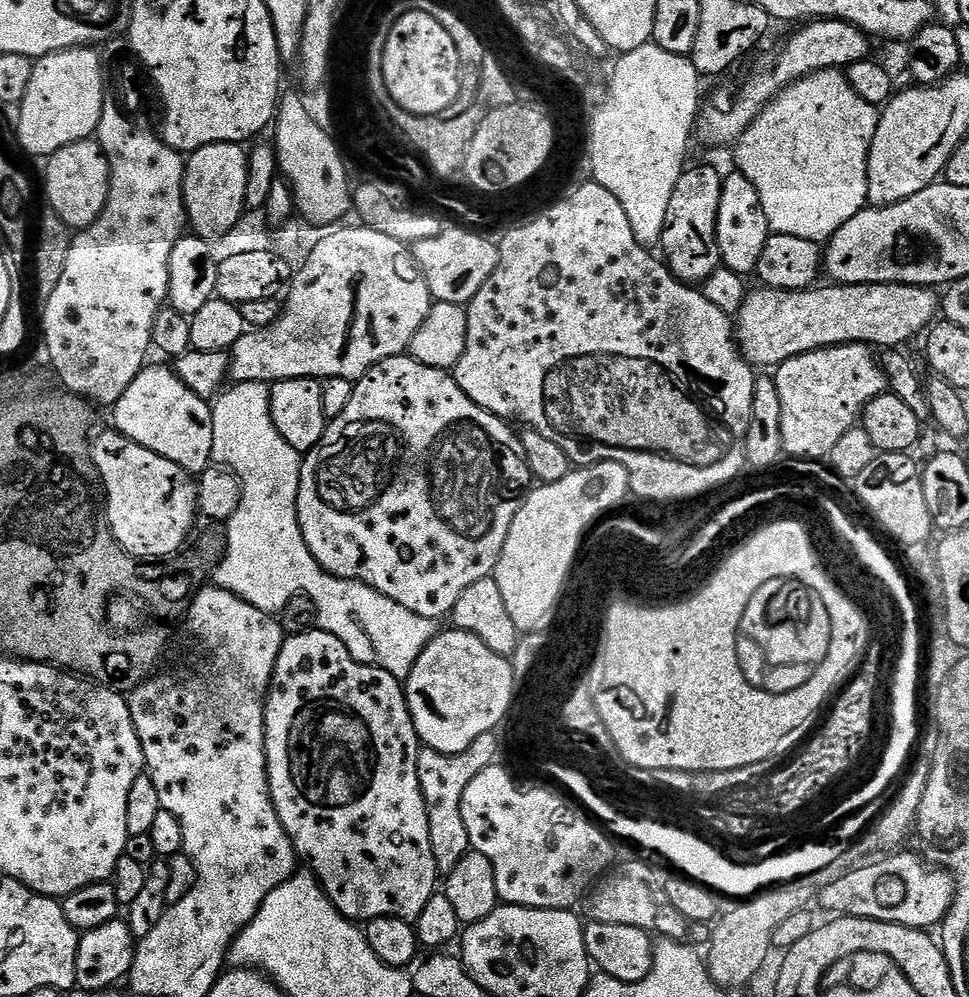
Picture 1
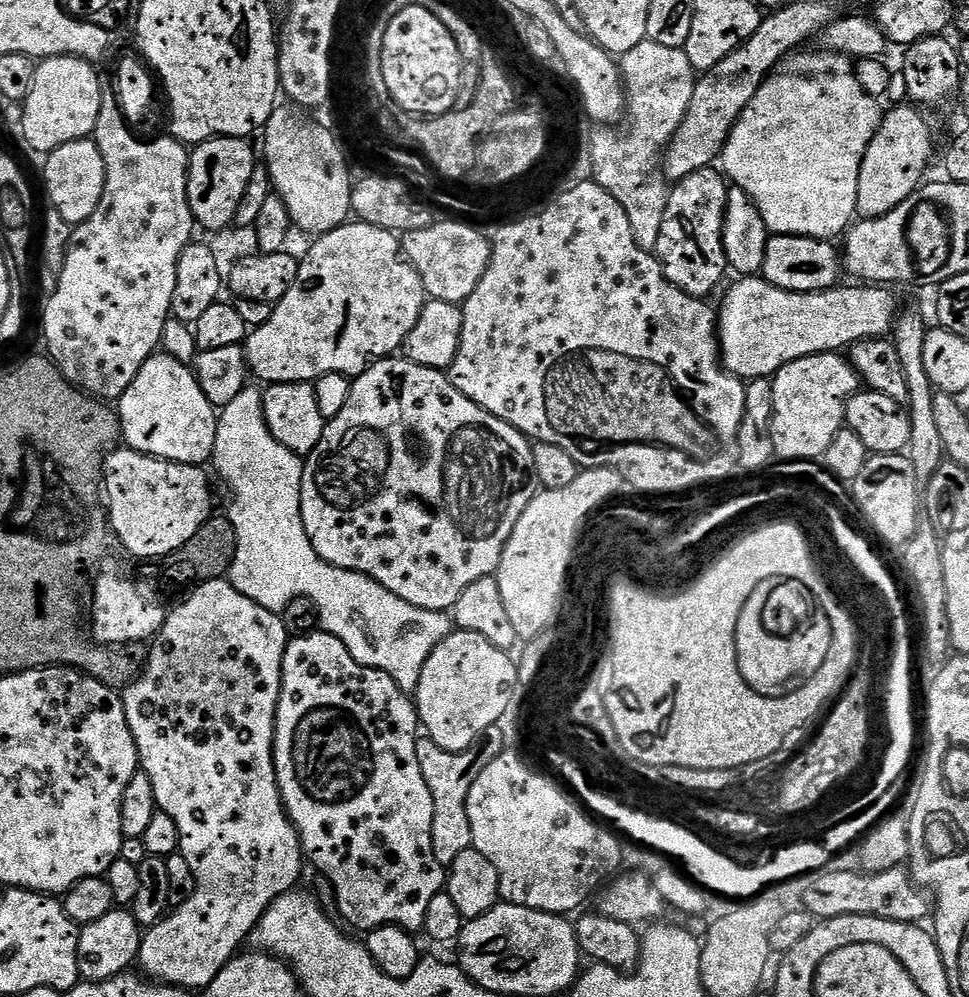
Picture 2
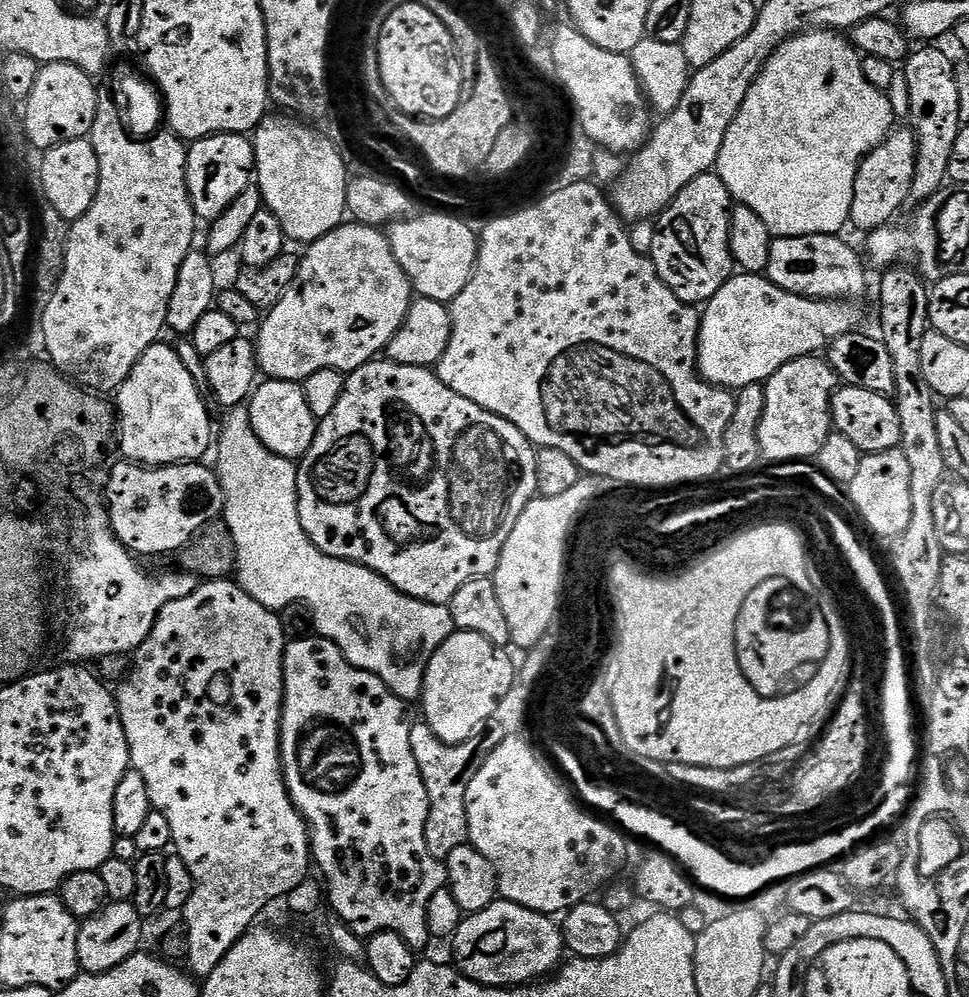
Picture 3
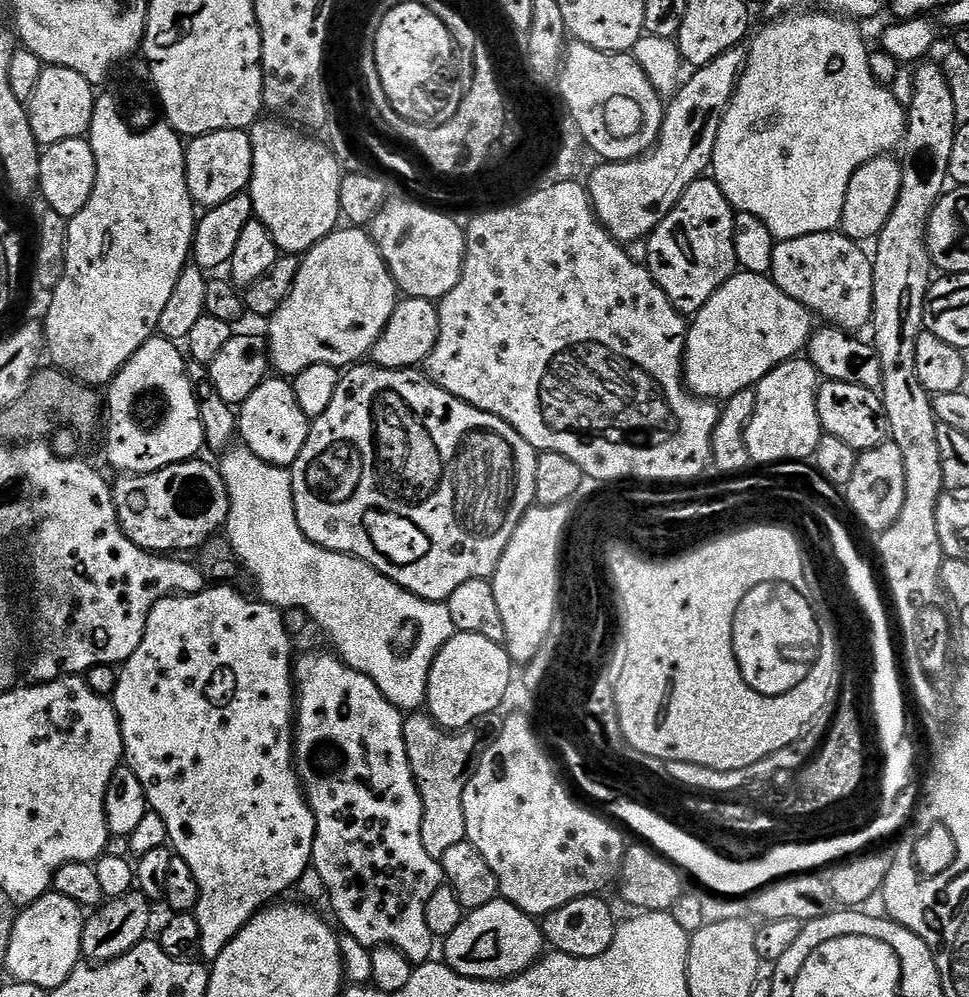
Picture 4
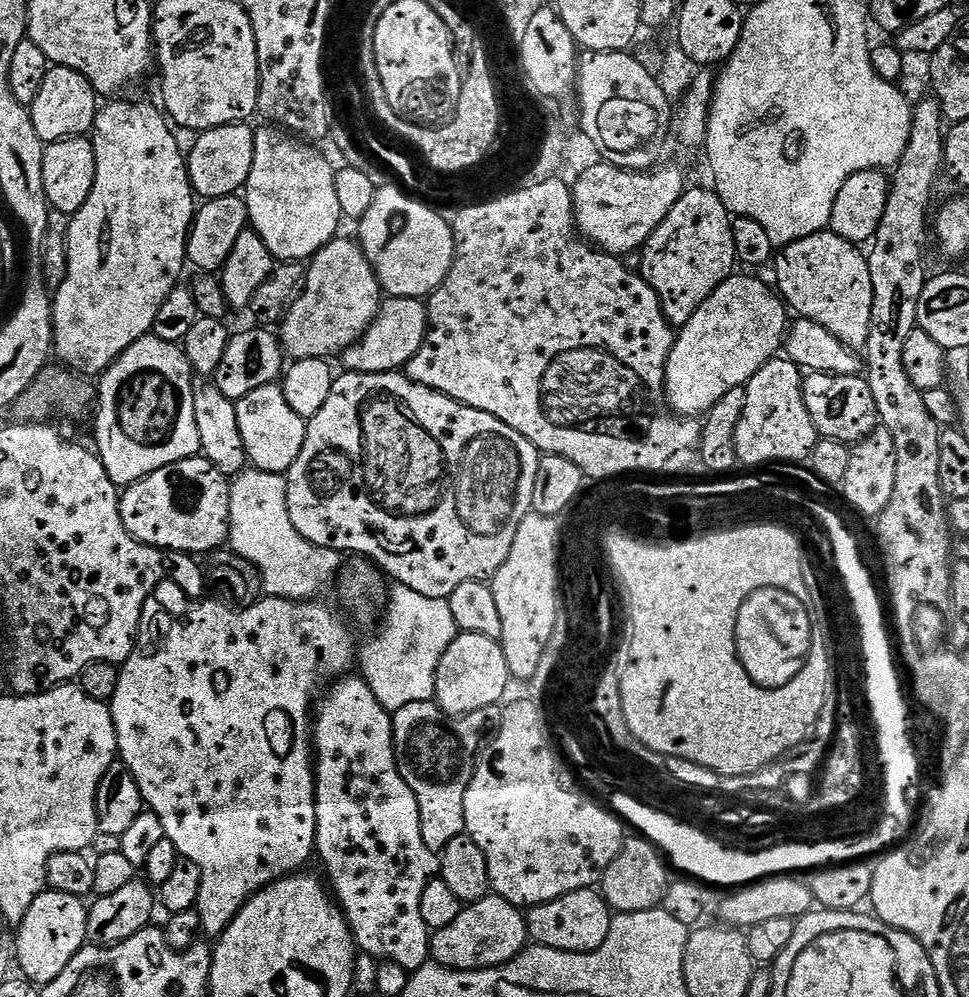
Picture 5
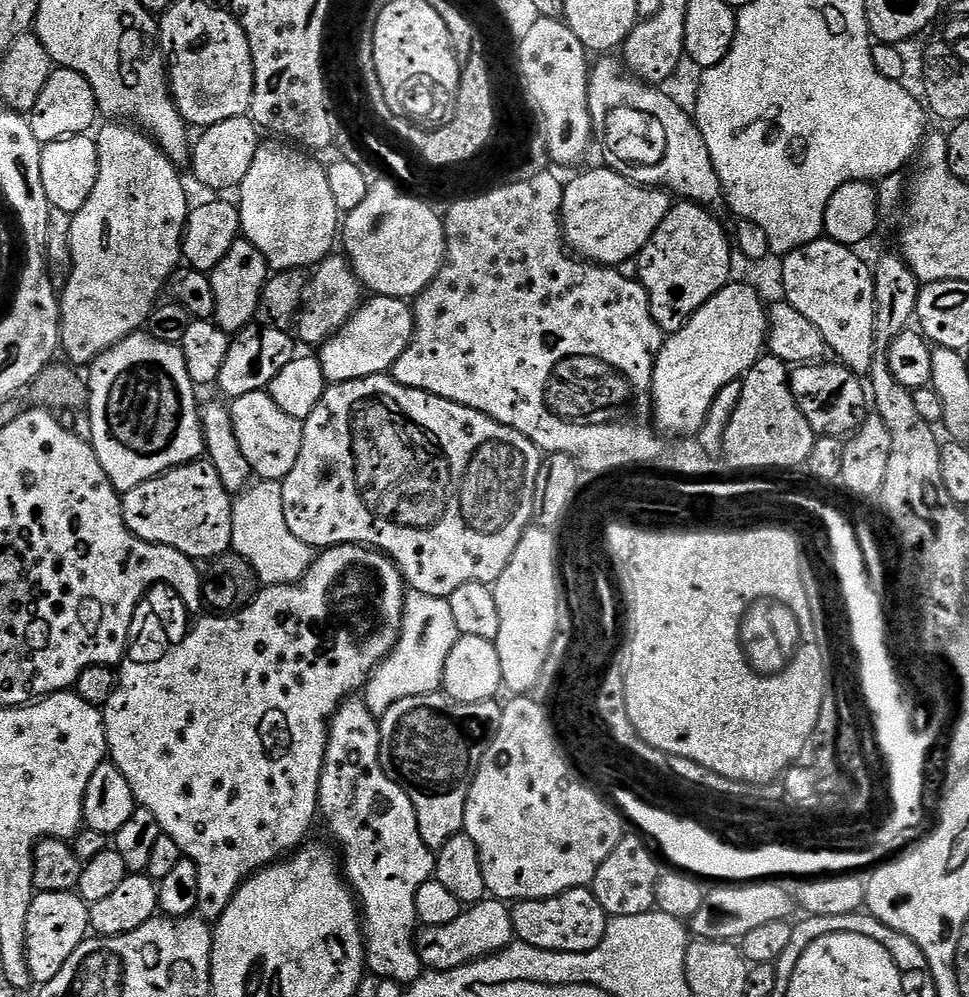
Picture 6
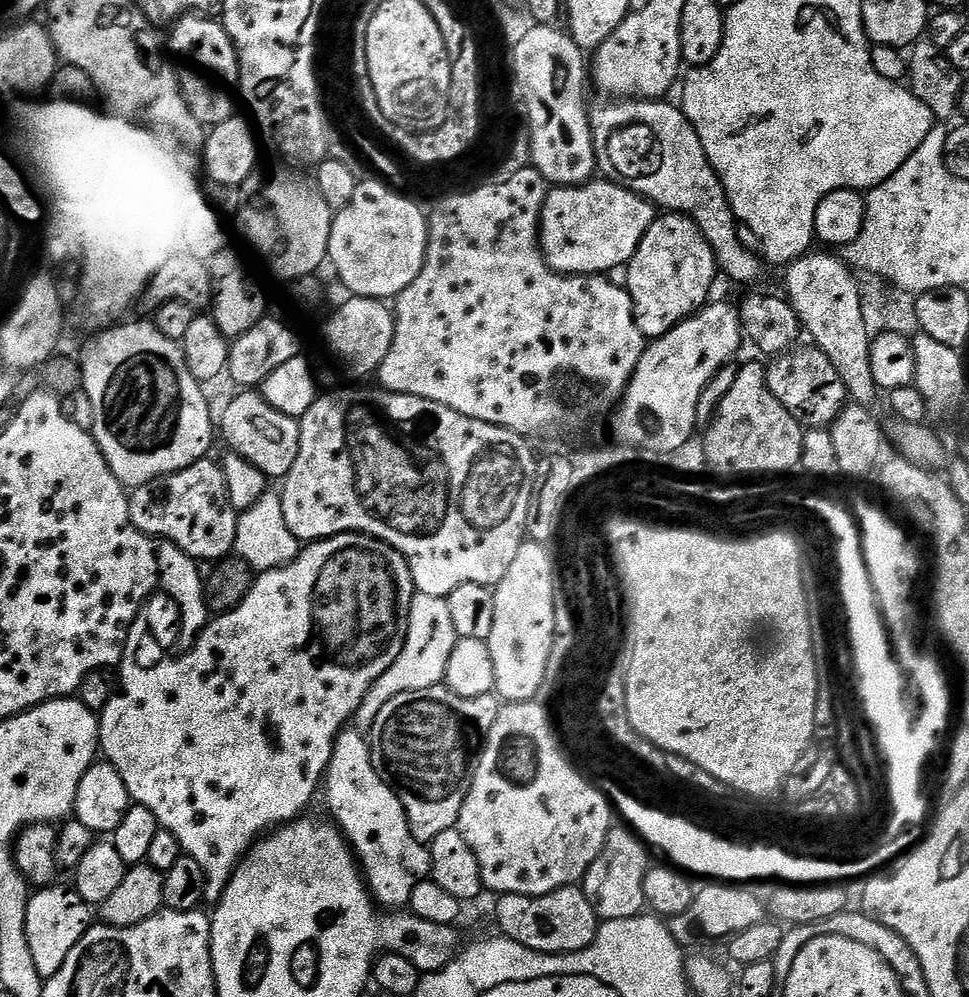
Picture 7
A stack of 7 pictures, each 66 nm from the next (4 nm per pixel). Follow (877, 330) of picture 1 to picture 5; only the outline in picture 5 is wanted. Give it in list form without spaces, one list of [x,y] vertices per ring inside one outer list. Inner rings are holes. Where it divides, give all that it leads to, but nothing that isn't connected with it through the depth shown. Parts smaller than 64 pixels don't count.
[[[733,274],[728,277],[726,282],[722,282],[722,286],[718,286],[718,290],[714,290],[714,294],[710,294],[710,298],[706,298],[706,302],[702,302],[702,306],[698,306],[698,310],[694,310],[694,318],[690,318],[690,322],[686,322],[679,329],[678,335],[675,337],[670,352],[670,358],[666,364],[666,390],[668,391],[668,404],[677,416],[686,416],[689,418],[700,418],[712,411],[722,398],[726,398],[726,394],[730,394],[730,390],[735,388],[743,388],[747,385],[750,378],[754,378],[754,374],[758,374],[758,370],[762,370],[762,366],[766,366],[766,362],[777,359],[776,352],[785,347],[786,337],[790,332],[790,320],[788,324],[789,309],[786,307],[783,299],[771,287],[767,288],[760,280],[755,280],[752,276],[740,276],[741,274]]]

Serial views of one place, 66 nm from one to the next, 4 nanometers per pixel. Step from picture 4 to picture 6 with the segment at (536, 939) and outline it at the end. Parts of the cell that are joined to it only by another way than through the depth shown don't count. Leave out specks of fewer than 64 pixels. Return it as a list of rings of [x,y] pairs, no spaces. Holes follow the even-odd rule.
[[[485,898],[479,904],[465,907],[459,920],[450,922],[450,926],[424,928],[416,937],[416,952],[425,969],[434,972],[449,972],[461,968],[475,960],[493,956],[513,943],[512,913],[505,901]]]

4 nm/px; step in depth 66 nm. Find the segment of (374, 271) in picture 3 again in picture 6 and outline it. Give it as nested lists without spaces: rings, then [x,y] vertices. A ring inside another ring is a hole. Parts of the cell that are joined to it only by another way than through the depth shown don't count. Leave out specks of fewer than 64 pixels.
[[[332,254],[328,259],[321,260],[315,271],[311,273],[310,291],[294,325],[299,343],[319,346],[325,344],[331,336],[335,336],[341,328],[345,328],[362,303],[360,292],[362,293],[360,279],[356,277],[355,272],[352,271],[352,265],[343,255]]]

